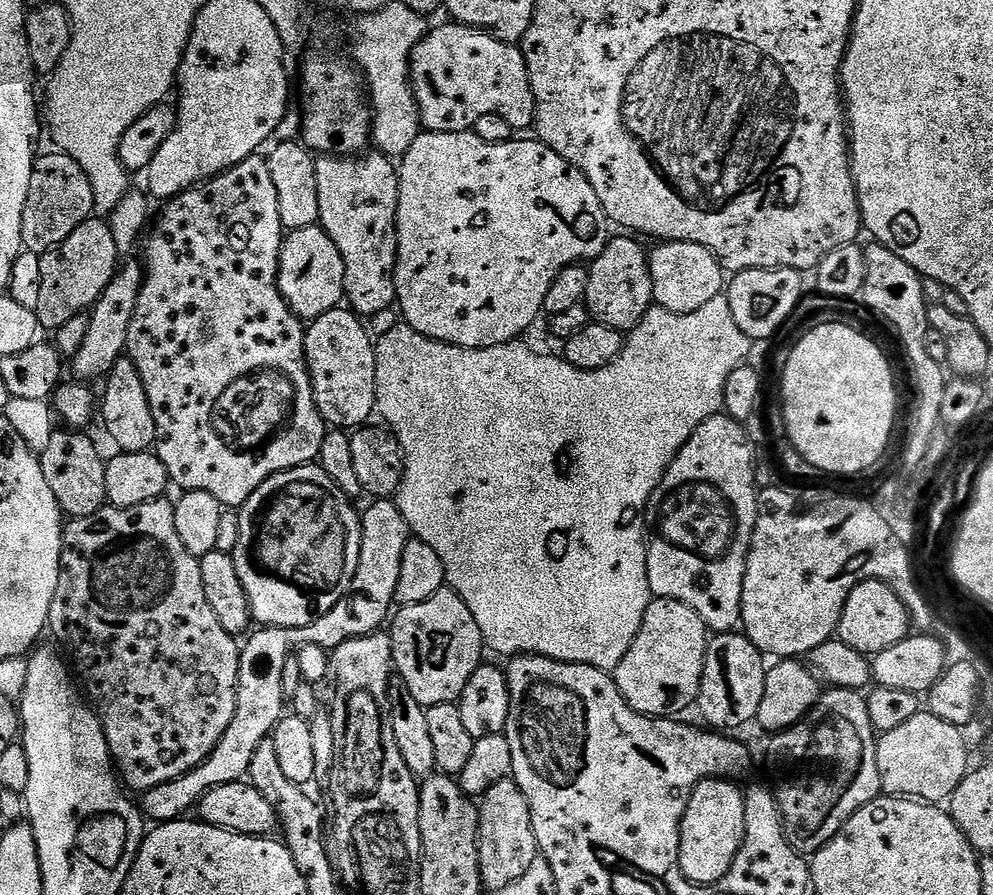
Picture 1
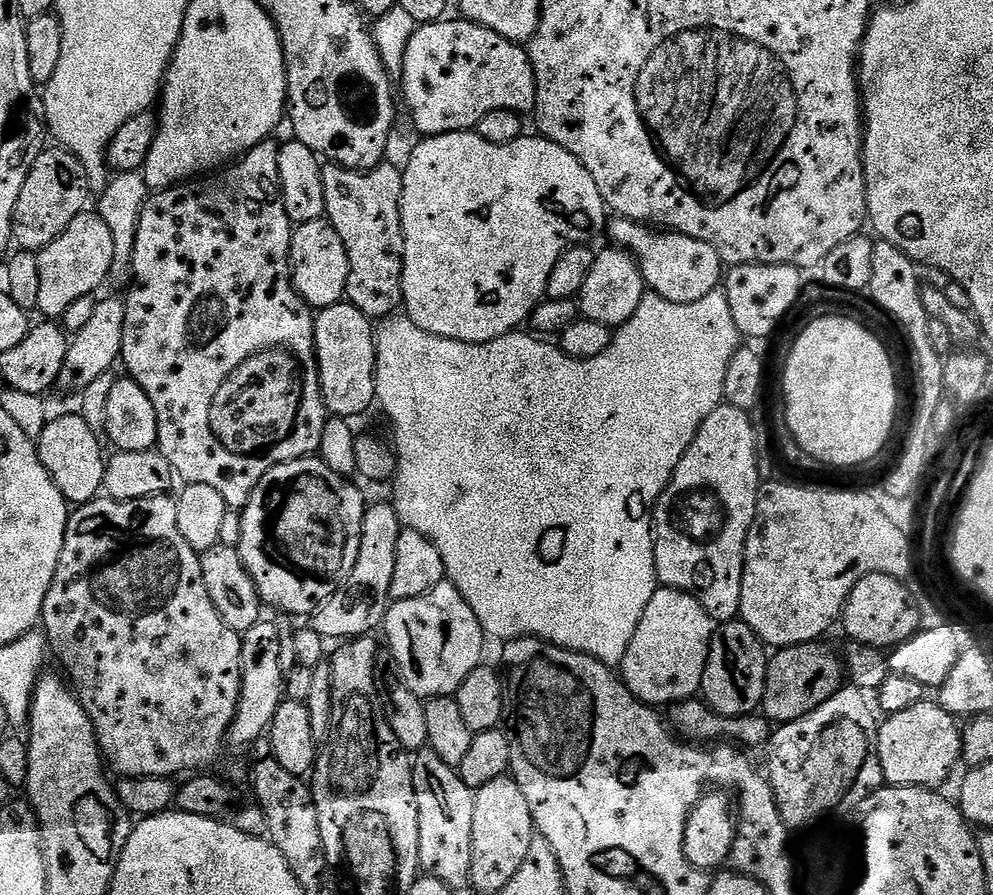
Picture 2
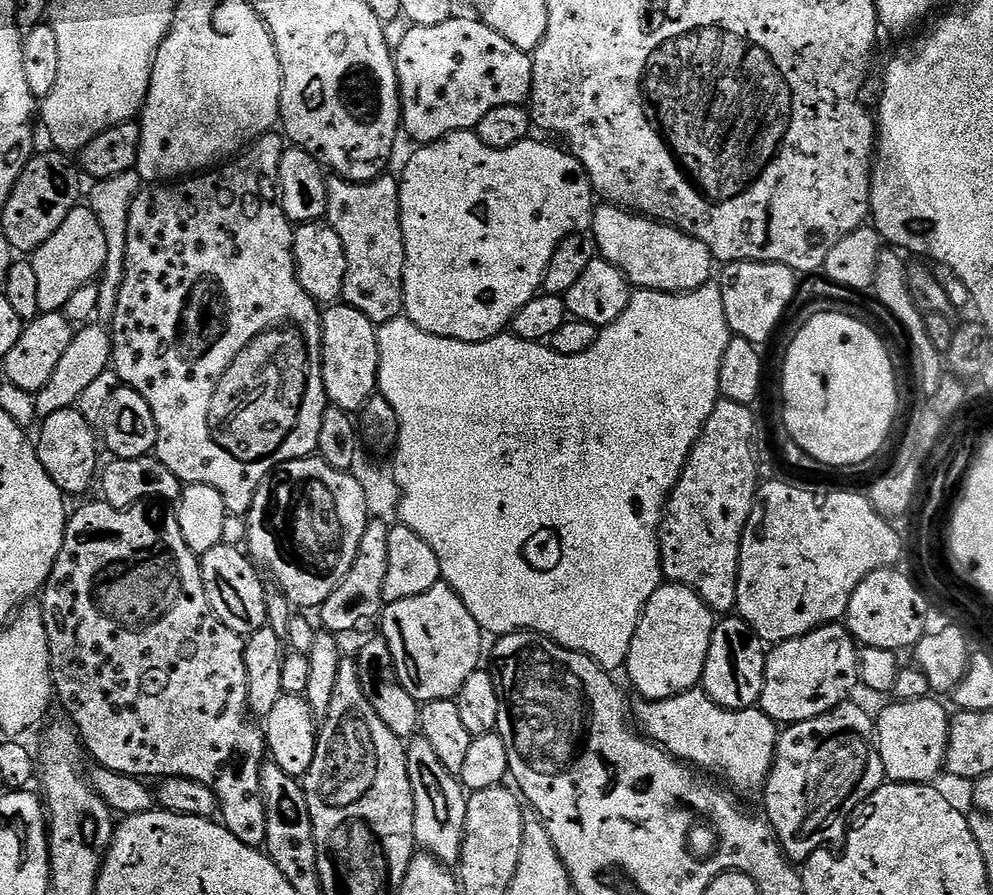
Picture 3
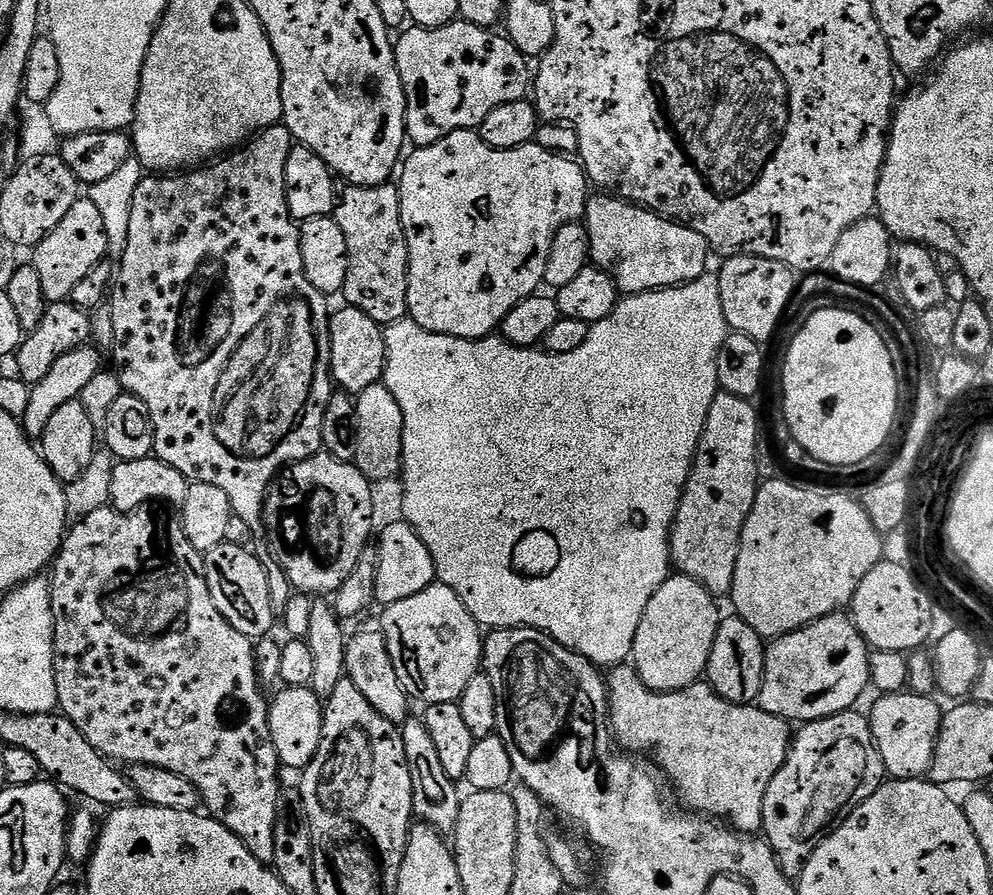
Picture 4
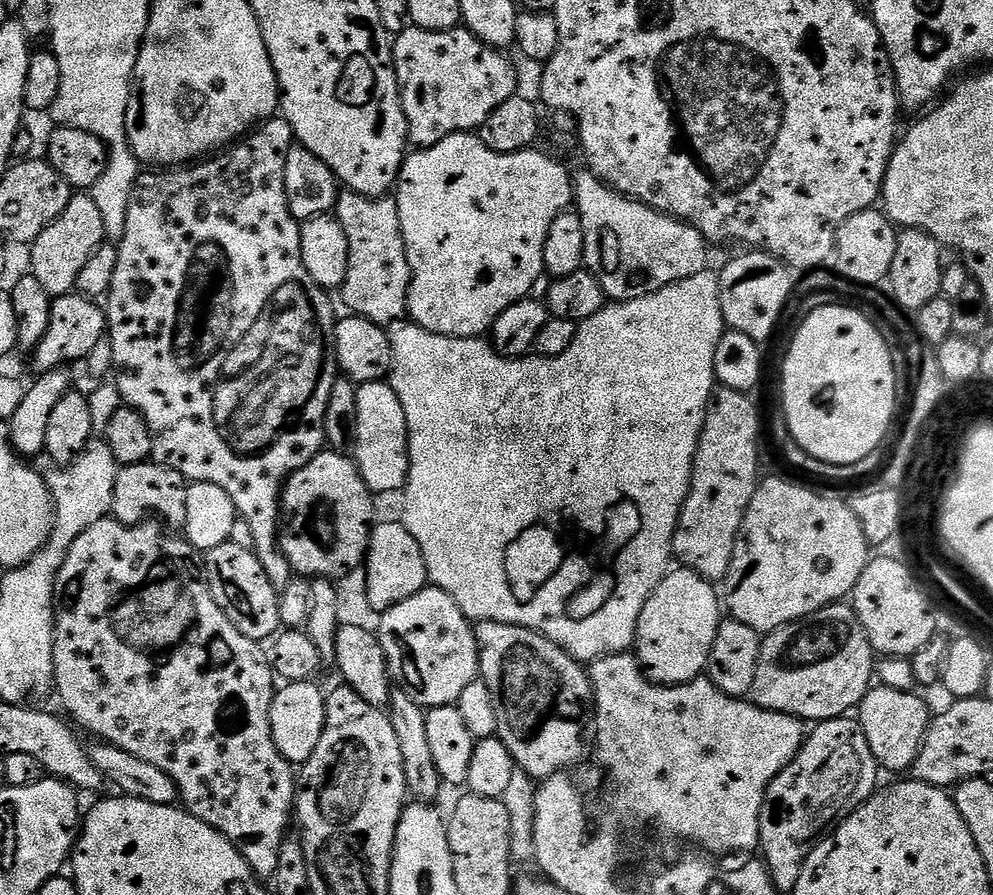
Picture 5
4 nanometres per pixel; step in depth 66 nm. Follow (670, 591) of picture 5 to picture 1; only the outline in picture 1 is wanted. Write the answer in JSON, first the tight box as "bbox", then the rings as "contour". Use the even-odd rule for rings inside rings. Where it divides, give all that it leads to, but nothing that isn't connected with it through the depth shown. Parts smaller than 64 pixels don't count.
{"bbox":[614,598,710,716],"contour":[[[665,598],[653,599],[642,618],[642,626],[630,646],[626,650],[626,658],[614,670],[614,679],[618,690],[628,699],[630,707],[645,712],[647,716],[664,716],[672,714],[675,708],[684,708],[695,701],[700,694],[704,659],[710,639],[710,629],[703,618],[686,602]]]}

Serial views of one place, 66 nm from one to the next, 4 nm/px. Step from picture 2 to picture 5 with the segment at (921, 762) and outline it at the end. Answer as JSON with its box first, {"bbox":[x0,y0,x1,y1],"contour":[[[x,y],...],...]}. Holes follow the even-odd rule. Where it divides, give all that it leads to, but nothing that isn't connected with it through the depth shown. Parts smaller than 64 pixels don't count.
{"bbox":[858,686,930,773],"contour":[[[873,686],[858,705],[858,719],[877,765],[888,772],[907,773],[920,753],[920,744],[928,732],[930,711],[915,691],[903,692],[885,686]]]}

